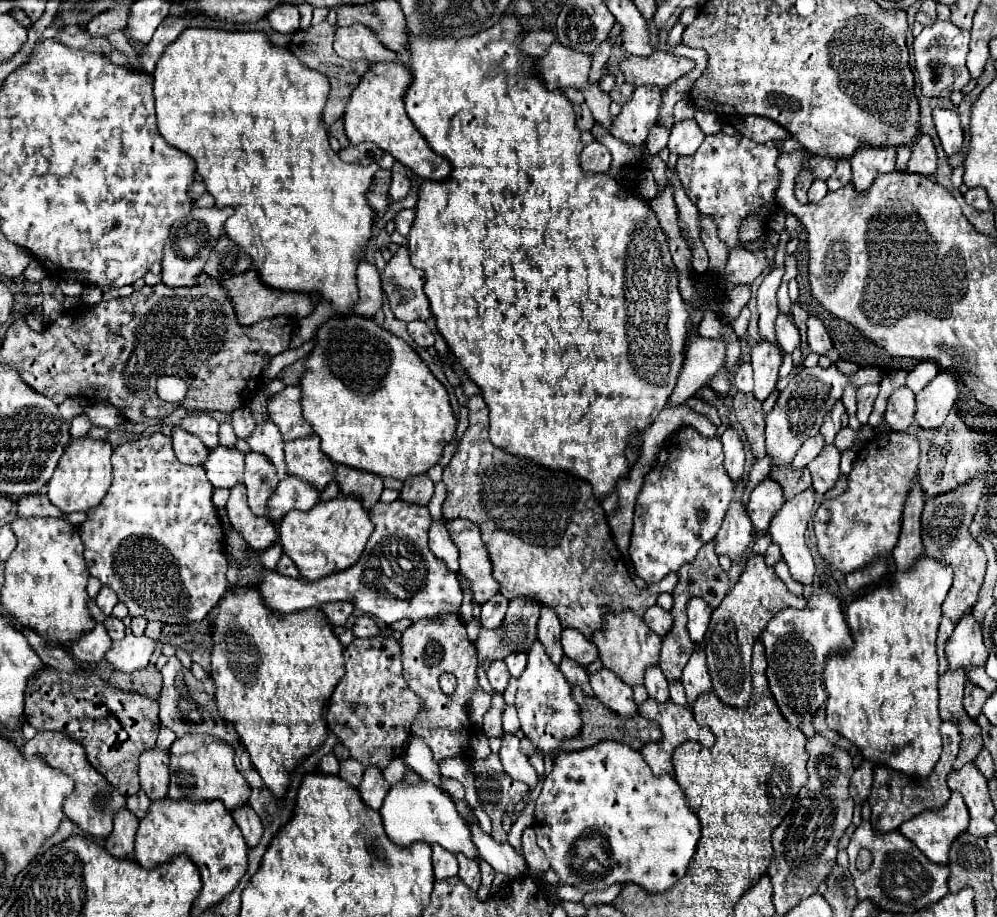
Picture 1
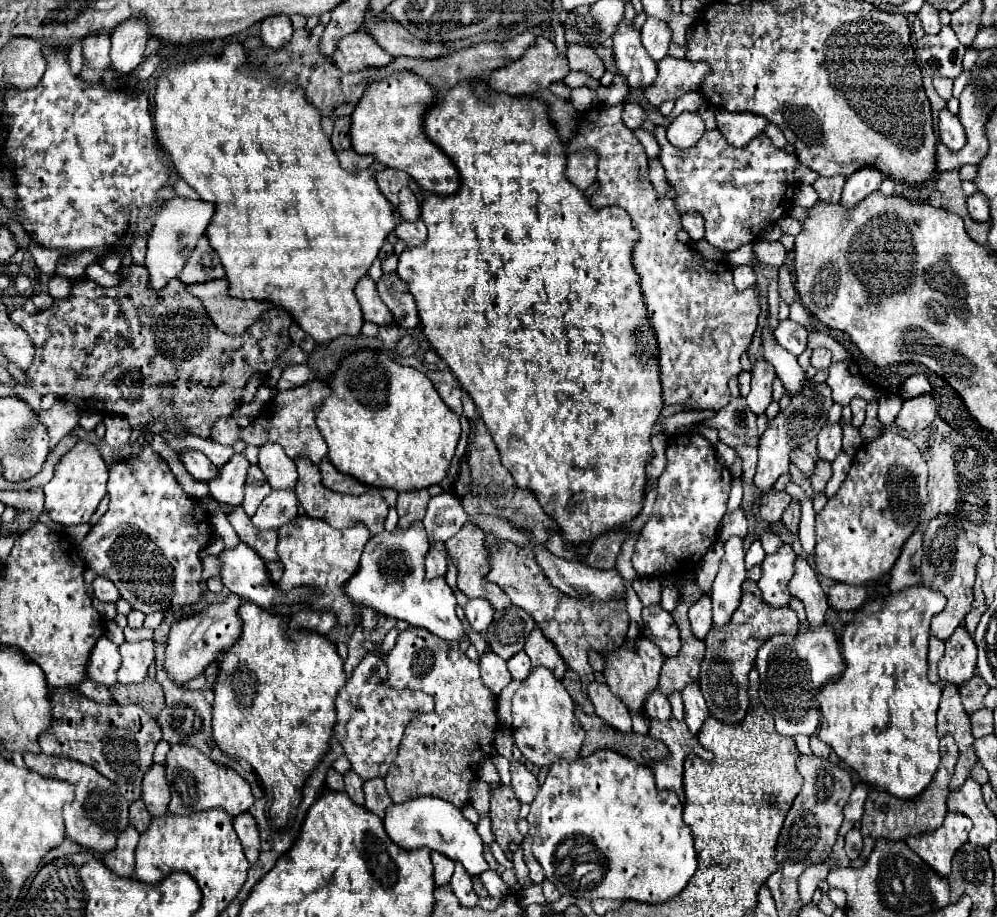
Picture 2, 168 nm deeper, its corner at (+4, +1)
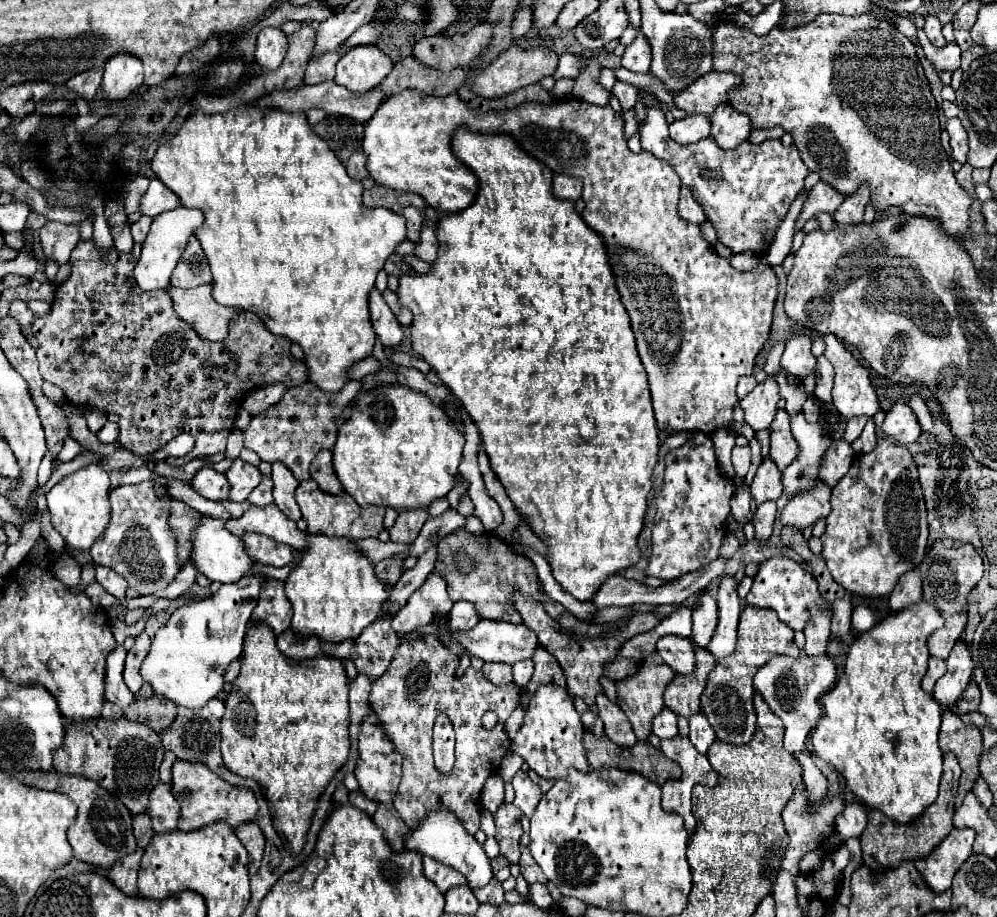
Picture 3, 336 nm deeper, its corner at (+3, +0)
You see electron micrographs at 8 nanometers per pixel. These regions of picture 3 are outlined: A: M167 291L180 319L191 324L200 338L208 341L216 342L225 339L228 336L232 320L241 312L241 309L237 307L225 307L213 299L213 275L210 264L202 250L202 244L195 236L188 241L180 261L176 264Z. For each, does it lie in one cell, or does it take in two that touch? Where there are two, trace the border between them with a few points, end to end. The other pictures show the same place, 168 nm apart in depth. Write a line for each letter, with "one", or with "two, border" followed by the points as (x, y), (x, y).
A: two, border (212, 283), (205, 282), (191, 288), (170, 286)

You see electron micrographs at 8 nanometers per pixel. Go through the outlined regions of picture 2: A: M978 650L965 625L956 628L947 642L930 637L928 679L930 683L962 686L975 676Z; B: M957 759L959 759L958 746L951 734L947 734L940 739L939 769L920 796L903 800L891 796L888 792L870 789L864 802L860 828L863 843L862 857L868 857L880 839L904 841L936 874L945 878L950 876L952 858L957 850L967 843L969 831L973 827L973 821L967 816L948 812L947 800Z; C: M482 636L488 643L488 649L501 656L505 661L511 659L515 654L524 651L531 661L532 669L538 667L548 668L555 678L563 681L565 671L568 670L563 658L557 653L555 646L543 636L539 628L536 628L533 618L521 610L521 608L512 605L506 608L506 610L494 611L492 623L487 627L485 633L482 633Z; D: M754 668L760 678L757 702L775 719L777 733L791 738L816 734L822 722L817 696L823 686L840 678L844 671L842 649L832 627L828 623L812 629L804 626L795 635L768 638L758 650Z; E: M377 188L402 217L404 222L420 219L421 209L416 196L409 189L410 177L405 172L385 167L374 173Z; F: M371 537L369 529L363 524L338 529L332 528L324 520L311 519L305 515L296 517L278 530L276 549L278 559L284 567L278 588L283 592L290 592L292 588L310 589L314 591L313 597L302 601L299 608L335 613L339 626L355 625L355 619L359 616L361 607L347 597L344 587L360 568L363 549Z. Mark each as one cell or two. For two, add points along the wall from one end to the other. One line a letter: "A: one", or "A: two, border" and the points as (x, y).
A: two, border (946, 642), (943, 654), (937, 663), (937, 674), (940, 682)
B: two, border (948, 812), (942, 823), (934, 830), (919, 835), (909, 835), (903, 840)
C: two, border (535, 628), (526, 637), (522, 647), (523, 650)
D: one
E: two, border (408, 187), (405, 186), (398, 193), (399, 202), (394, 207)
F: one

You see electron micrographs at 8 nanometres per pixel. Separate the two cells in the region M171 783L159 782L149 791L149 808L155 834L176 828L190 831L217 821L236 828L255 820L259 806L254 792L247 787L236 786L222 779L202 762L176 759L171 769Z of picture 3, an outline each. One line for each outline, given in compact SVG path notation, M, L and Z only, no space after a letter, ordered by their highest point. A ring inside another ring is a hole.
M176 759L171 773L171 793L181 807L178 829L190 831L221 820L236 828L242 823L255 820L259 806L254 792L247 787L230 784L209 769L208 765Z
M159 782L149 791L149 808L155 834L177 828L180 818L180 805L171 793L171 783Z

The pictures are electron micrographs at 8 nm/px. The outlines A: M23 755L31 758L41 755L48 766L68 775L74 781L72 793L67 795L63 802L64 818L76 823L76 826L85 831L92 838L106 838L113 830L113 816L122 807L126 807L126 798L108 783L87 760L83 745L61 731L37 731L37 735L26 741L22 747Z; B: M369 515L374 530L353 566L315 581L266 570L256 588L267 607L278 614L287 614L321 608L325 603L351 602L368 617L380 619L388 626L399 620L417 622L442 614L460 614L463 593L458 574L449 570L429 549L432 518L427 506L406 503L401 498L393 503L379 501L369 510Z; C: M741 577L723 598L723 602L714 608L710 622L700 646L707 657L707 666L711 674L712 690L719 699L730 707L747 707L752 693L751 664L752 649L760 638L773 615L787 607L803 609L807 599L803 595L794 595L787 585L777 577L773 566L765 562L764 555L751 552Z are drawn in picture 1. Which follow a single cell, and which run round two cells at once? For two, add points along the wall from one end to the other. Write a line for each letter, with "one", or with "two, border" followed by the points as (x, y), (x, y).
A: one
B: one
C: one

